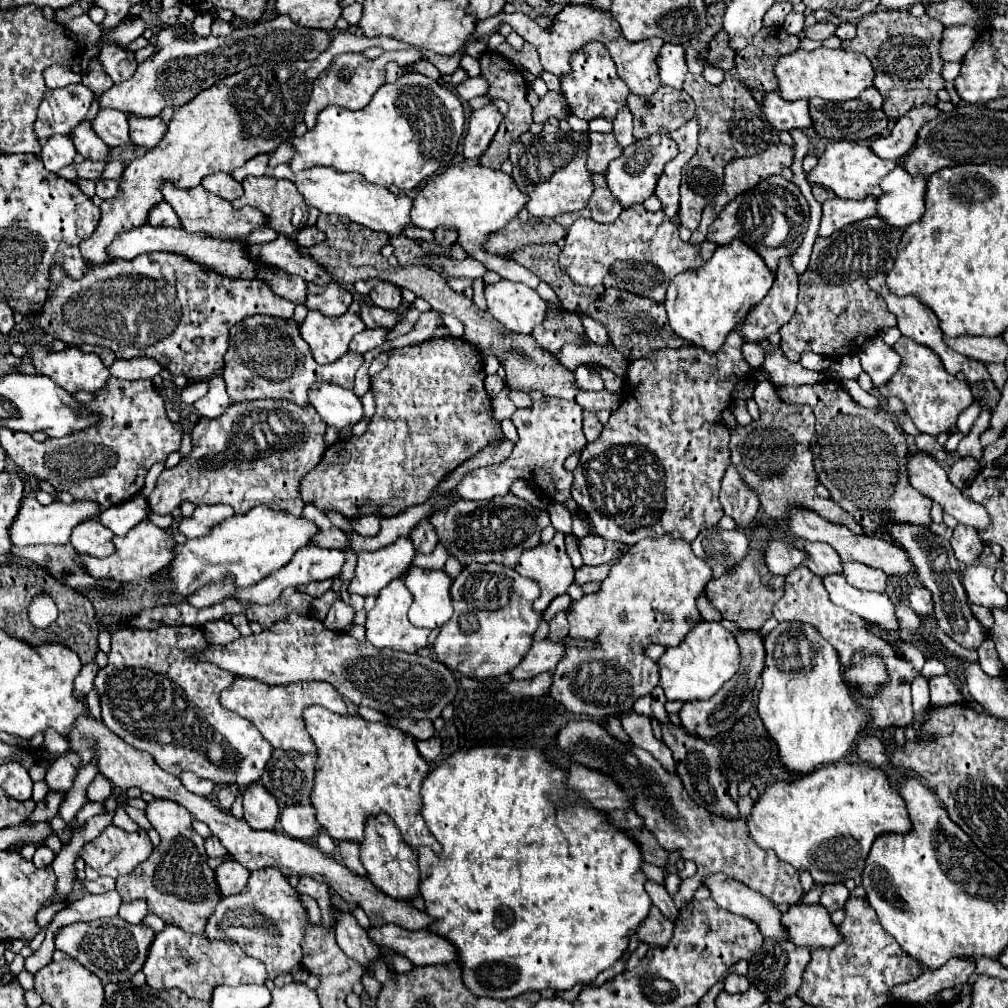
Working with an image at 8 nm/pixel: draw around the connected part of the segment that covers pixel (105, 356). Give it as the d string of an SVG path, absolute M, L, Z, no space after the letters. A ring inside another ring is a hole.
M84 344L84 346L80 346L80 350L82 350L82 352L96 352L96 354L100 356L100 360L104 362L104 366L106 366L106 368L110 368L110 364L114 364L114 360L116 360L114 352L104 350L104 348L100 348L100 346L90 346L90 344Z

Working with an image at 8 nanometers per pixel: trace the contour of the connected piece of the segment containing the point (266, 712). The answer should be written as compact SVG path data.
M238 678L232 688L224 690L220 694L220 702L228 710L234 710L242 718L250 720L274 748L296 750L302 754L316 752L314 742L310 740L310 736L306 732L306 722L302 720L304 708L318 704L332 712L348 716L344 698L340 696L338 690L334 690L332 684L326 684L326 682L296 682L296 684L288 684L288 686L268 686L254 678Z

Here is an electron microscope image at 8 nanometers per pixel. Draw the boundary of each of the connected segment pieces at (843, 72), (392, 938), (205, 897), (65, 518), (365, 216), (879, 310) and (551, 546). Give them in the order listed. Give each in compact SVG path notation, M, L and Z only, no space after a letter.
M816 48L812 52L796 50L778 60L774 74L778 76L778 92L784 100L808 100L808 98L826 98L832 102L846 102L860 96L862 90L872 86L874 68L866 56L846 52L846 50L828 50Z
M396 924L384 926L370 926L368 936L378 946L388 946L398 954L410 958L416 966L426 964L440 964L440 962L458 962L458 950L444 938L428 930L404 930Z
M172 800L148 802L146 816L152 828L160 834L160 844L152 850L150 860L138 864L134 872L116 880L116 890L122 896L122 902L146 900L150 912L164 922L176 924L192 934L202 934L206 920L222 900L222 894L218 894L218 882L214 880L214 870L208 866L204 838L192 828L192 814Z
M26 496L22 502L22 508L10 528L10 540L14 546L28 546L28 544L66 544L70 540L70 532L74 526L82 524L82 520L98 518L100 508L94 504L94 500L74 500L70 504L64 502L52 502L48 506L42 506L36 498Z
M278 164L272 172L274 178L292 180L302 192L308 206L318 208L322 214L340 214L348 216L352 222L358 222L366 228L386 232L386 234L400 234L410 222L410 208L412 198L408 196L394 196L386 188L370 184L364 176L358 174L340 174L334 168L308 168L302 172L290 172L290 164Z
M878 216L864 218L862 222L854 222L828 238L816 238L814 250L810 256L808 270L800 276L800 294L798 294L798 306L792 316L792 320L778 330L782 336L780 348L784 356L790 362L798 362L802 352L816 352L826 358L838 358L842 356L842 348L854 344L860 338L874 338L886 328L896 326L896 316L886 308L886 302L882 296L878 296L870 286L868 280L876 274L886 274L890 268L894 268L894 256L898 254L898 240L902 238L902 228L886 228Z
M556 532L548 544L538 544L532 550L522 552L516 572L540 584L542 594L534 602L534 610L544 612L548 604L556 596L564 594L574 580L574 568L564 548L564 534Z

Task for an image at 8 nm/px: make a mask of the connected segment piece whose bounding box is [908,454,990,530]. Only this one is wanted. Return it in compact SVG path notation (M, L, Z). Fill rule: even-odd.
M914 454L908 462L908 472L910 472L910 484L922 492L924 496L928 496L930 500L938 502L946 514L954 516L960 524L966 524L966 526L972 526L976 530L982 530L982 528L988 528L990 526L990 516L986 512L986 508L982 508L982 504L974 502L974 500L968 500L950 480L948 480L948 474L946 470L930 456L926 454Z

